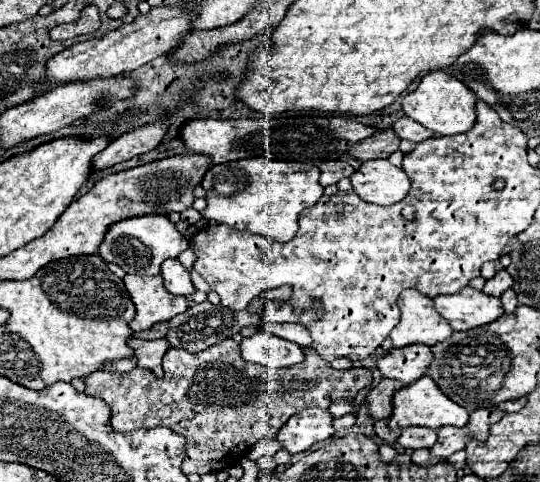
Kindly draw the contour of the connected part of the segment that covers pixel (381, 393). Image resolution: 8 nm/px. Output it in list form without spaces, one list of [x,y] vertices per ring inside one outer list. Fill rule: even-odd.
[[[383,379],[379,385],[375,385],[375,389],[369,391],[367,395],[367,409],[369,409],[369,417],[375,421],[387,419],[391,413],[391,397],[397,389],[401,389],[403,385],[391,379]]]

